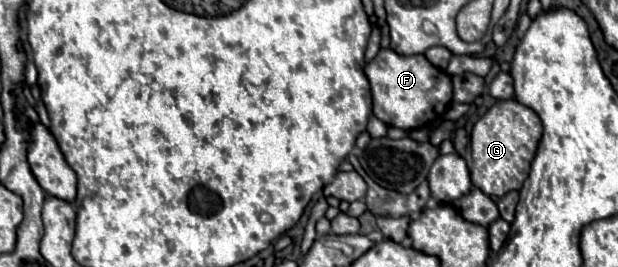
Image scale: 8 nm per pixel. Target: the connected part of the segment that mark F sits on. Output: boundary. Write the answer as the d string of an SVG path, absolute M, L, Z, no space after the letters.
M380 50L378 56L366 64L366 78L372 88L372 112L388 126L402 130L424 128L440 118L452 98L452 82L442 70L430 66L422 54L400 56L394 50Z

